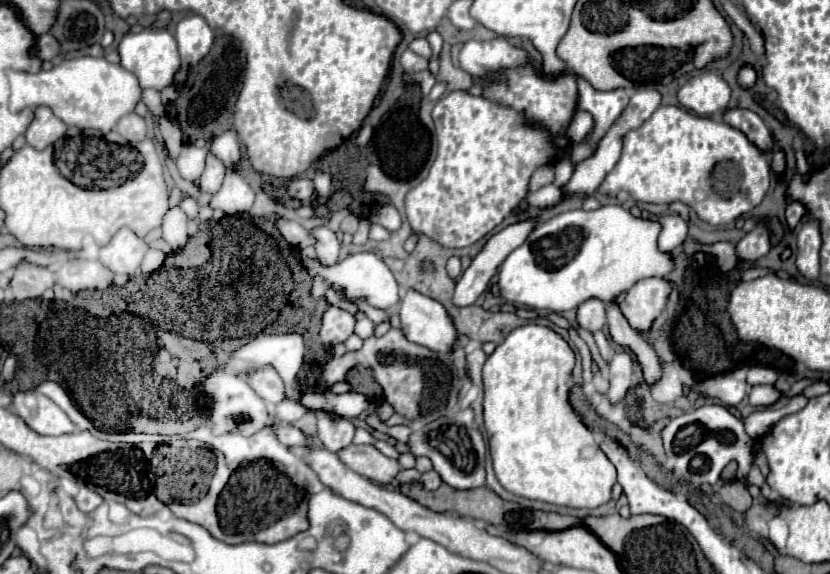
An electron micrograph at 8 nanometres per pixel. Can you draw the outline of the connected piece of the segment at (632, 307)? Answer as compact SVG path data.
M649 277L637 281L621 301L621 311L635 331L645 331L655 317L661 315L671 283L665 279Z

